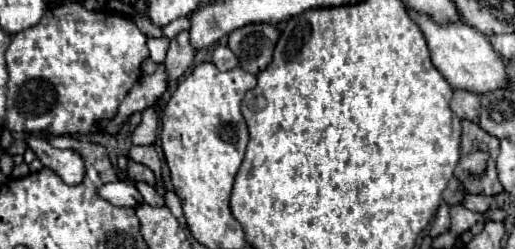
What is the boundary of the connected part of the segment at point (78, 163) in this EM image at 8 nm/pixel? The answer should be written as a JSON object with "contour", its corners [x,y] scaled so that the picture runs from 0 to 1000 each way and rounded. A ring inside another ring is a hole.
{"contour":[[[60,546],[52,562],[52,578],[91,675],[99,675],[103,691],[111,691],[122,715],[126,739],[150,747],[161,723],[165,651],[150,602],[103,594],[87,554],[68,554],[68,546]]]}

